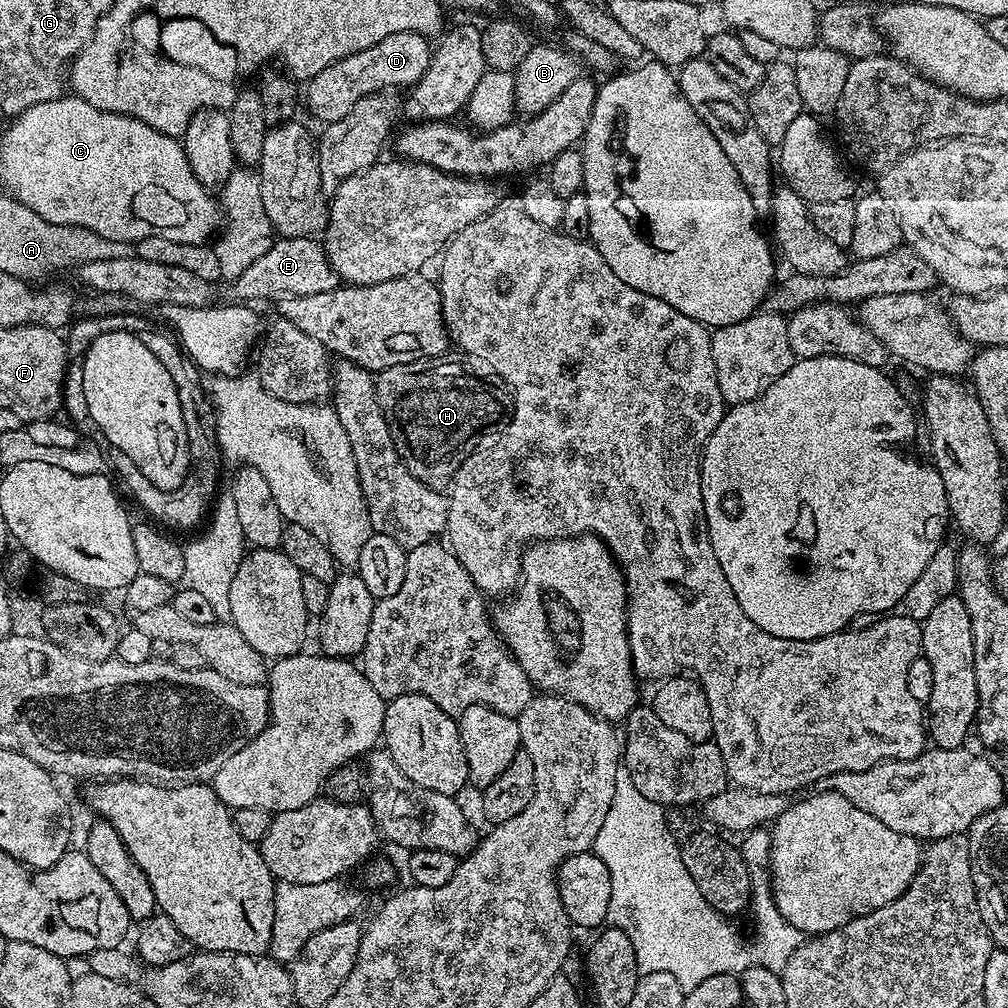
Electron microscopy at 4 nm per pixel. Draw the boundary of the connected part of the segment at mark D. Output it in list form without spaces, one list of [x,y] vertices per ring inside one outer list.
[[[413,32],[390,34],[390,38],[382,38],[374,46],[361,52],[350,54],[322,70],[312,80],[307,81],[308,108],[320,119],[321,125],[333,124],[354,107],[354,102],[366,98],[366,94],[374,94],[385,90],[411,89],[426,74],[426,66],[432,61],[433,45],[429,37],[419,36]]]

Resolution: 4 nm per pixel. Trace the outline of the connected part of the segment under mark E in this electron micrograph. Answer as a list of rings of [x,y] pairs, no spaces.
[[[290,236],[287,238],[273,239],[270,250],[262,254],[242,274],[238,274],[236,280],[231,281],[230,288],[237,301],[256,302],[252,300],[268,300],[271,296],[275,298],[287,298],[290,296],[309,296],[310,294],[326,294],[326,290],[334,290],[338,287],[338,277],[335,270],[330,266],[328,255],[324,252],[324,245],[319,239],[310,236]]]

